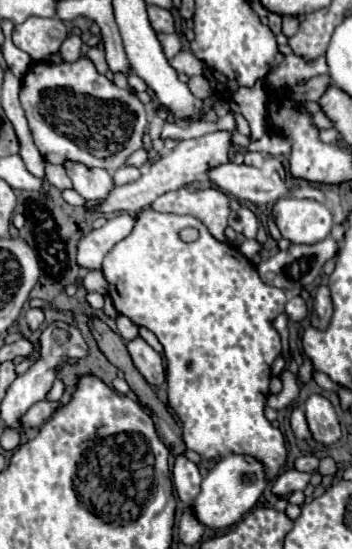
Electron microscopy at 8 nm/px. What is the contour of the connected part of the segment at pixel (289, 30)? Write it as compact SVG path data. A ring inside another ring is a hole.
M283 16L282 17L282 33L287 37L293 36L297 33L300 25L298 17L294 16Z

